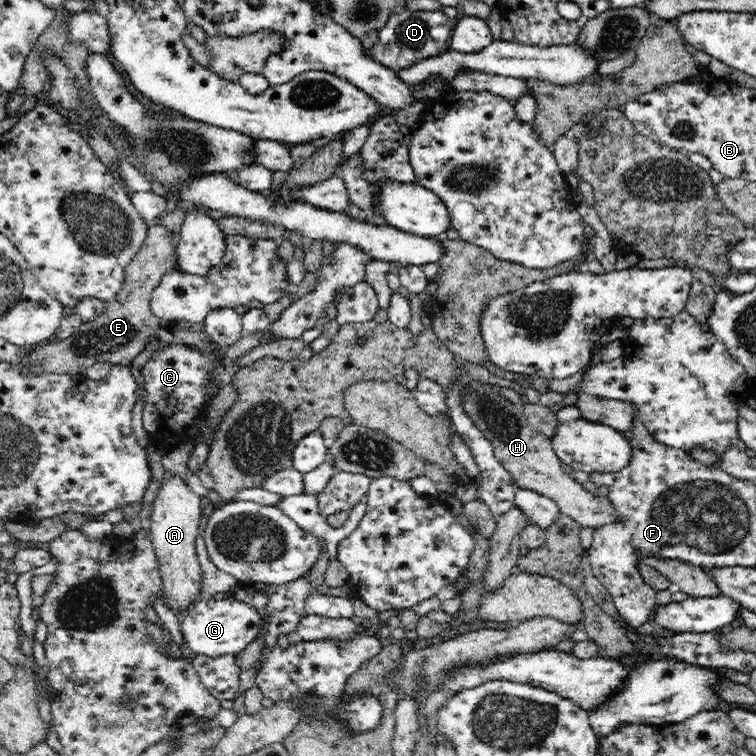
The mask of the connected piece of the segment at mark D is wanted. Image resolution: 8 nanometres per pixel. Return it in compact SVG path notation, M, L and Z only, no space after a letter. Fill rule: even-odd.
M402 10L388 18L386 26L378 30L376 44L368 50L362 50L364 55L376 60L379 64L390 68L394 72L406 67L415 66L422 59L431 58L443 51L445 45L449 45L455 20L446 16L441 10L427 12L422 10Z

